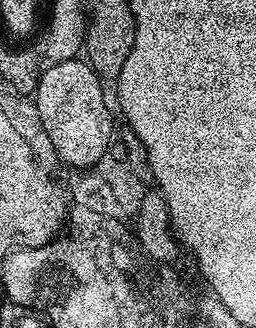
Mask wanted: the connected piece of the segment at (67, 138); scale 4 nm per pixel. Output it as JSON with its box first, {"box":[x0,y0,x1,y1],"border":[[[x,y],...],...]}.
{"box":[38,63,110,164],"border":[[[51,63],[40,72],[38,88],[40,112],[59,152],[65,154],[67,161],[74,161],[75,164],[95,161],[107,144],[110,125],[99,85],[96,85],[91,71],[83,68],[83,65]]]}

